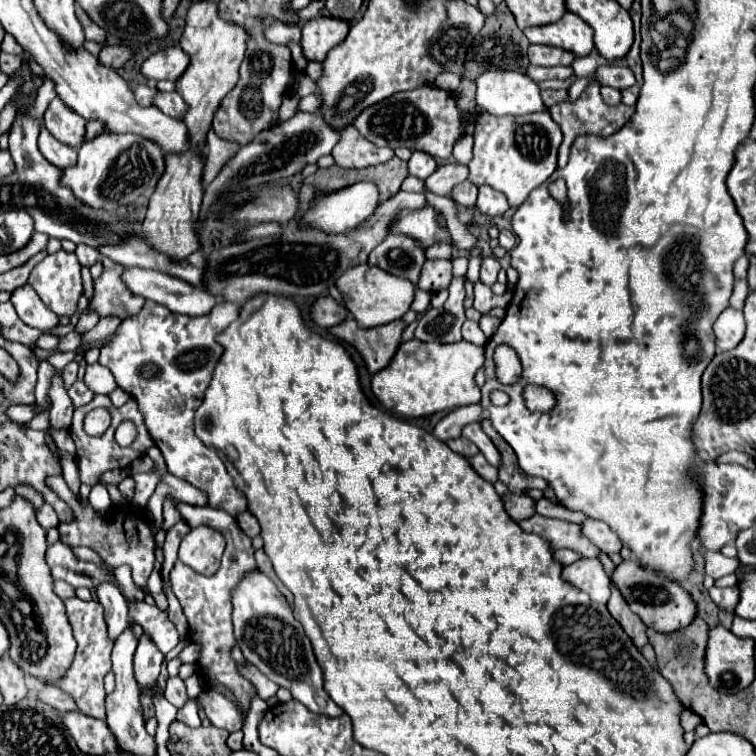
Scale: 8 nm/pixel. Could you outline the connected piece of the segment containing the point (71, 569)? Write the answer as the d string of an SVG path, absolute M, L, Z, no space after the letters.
M62 542L50 544L46 550L46 564L52 570L52 576L58 580L68 582L70 586L86 586L86 588L96 588L100 582L110 582L112 576L108 574L106 568L100 568L92 562L82 562L74 556L70 548L66 548Z

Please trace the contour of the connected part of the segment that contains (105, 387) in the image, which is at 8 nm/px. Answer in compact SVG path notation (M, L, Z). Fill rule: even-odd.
M92 364L86 366L86 376L84 376L84 384L94 392L94 394L110 394L118 388L114 376L110 374L110 370L106 370L100 364Z

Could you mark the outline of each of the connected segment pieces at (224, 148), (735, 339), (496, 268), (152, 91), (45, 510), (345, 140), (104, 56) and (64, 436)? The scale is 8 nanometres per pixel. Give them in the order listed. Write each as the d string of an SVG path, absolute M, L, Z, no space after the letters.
M212 130L206 134L206 144L208 144L208 160L204 166L202 184L204 189L214 180L220 172L220 168L236 154L240 148L238 144L228 144L226 140L220 140Z
M728 308L714 324L716 348L720 352L728 352L730 348L736 348L736 344L744 338L744 332L746 332L746 322L742 310Z
M490 256L490 258L484 258L484 260L482 260L480 280L482 280L486 286L492 286L492 284L496 282L498 272L500 272L500 262L498 262L498 258Z
M138 86L134 90L134 96L136 96L138 104L146 104L146 106L152 104L152 100L154 100L156 94L158 94L158 88L148 88L148 86Z
M44 504L38 512L36 512L36 520L38 520L38 524L44 528L44 530L48 530L48 528L54 528L60 520L56 518L56 512L54 512L54 508L50 508L48 504Z
M346 126L340 132L340 142L334 146L334 164L342 168L366 168L372 164L382 164L394 156L392 148L378 148L370 144L356 128Z
M104 46L98 54L98 62L106 68L120 68L128 58L132 58L132 50L126 46Z
M54 432L54 440L58 440L58 446L70 454L76 454L76 446L74 446L74 440L70 438L70 432Z

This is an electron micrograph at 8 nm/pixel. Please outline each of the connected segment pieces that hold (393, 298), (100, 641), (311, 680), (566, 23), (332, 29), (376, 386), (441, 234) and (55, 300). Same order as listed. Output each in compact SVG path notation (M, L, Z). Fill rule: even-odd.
M360 264L358 268L350 268L350 272L344 272L336 284L344 296L346 308L362 328L376 328L402 318L410 310L416 290L416 284L412 284L410 280L388 274L382 268L370 264Z
M66 598L64 600L66 610L68 610L68 620L74 628L74 636L78 642L76 648L76 656L72 666L68 668L68 672L60 678L50 682L52 686L58 686L60 690L64 690L66 694L70 694L78 706L80 712L84 712L86 716L94 716L104 720L106 718L106 710L104 710L104 676L110 672L112 662L110 662L110 652L112 652L112 640L108 638L108 628L104 622L104 608L98 600L80 600L80 598Z
M248 572L232 588L232 604L236 644L242 648L244 658L252 662L262 674L266 674L272 682L288 688L292 696L302 702L310 712L340 716L342 708L336 706L332 698L324 692L324 678L314 658L312 644L306 638L300 622L296 622L296 618L292 616L292 606L276 590L276 586L266 576L262 576L262 572Z
M566 12L564 18L554 24L528 28L524 30L524 34L530 40L530 44L564 48L574 56L588 56L594 50L592 28L572 12Z
M318 16L302 26L302 52L306 60L324 62L330 48L340 44L350 32L350 24L334 16Z
M414 338L410 342L402 342L394 360L384 370L374 374L372 392L388 412L404 418L422 418L458 406L478 404L480 388L476 386L474 376L482 368L484 360L484 348L474 348L474 344L466 340L460 340L458 344L426 344ZM420 346L428 352L424 362L416 360L416 350Z
M426 204L418 210L400 210L390 220L390 232L412 238L422 250L434 244L452 244L452 236L444 224L440 224L440 212Z
M58 250L56 254L48 254L30 274L28 284L36 290L40 300L58 316L72 316L78 306L78 298L82 294L82 278L80 278L80 262L76 254L66 250Z

